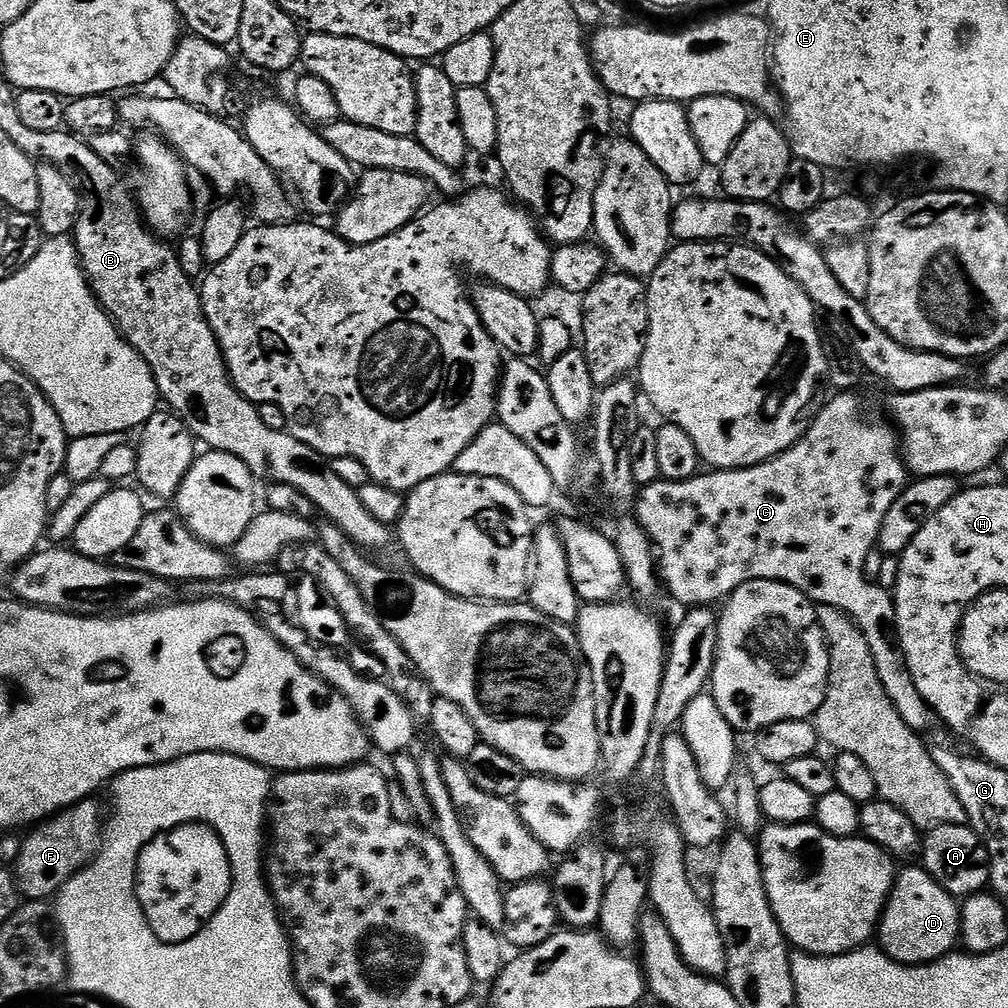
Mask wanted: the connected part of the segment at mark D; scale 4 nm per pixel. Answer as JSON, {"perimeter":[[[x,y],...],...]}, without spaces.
{"perimeter":[[[901,867],[878,925],[878,944],[883,952],[900,964],[929,964],[953,951],[959,938],[957,897],[951,896],[924,867]]]}

